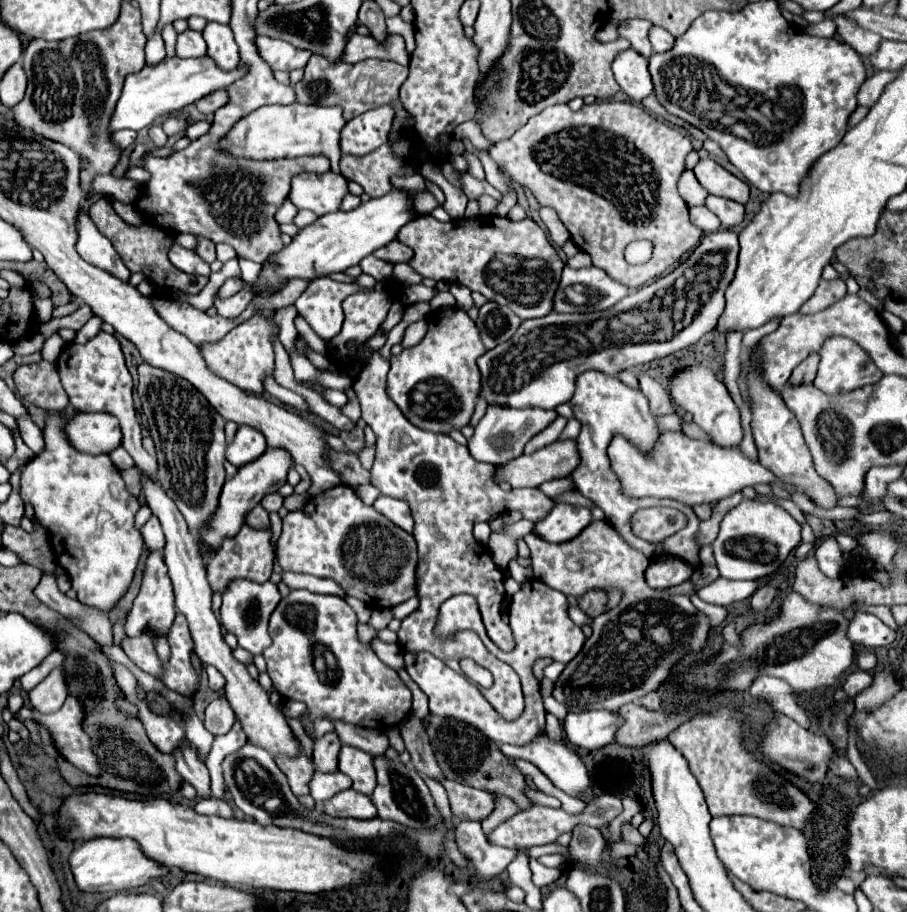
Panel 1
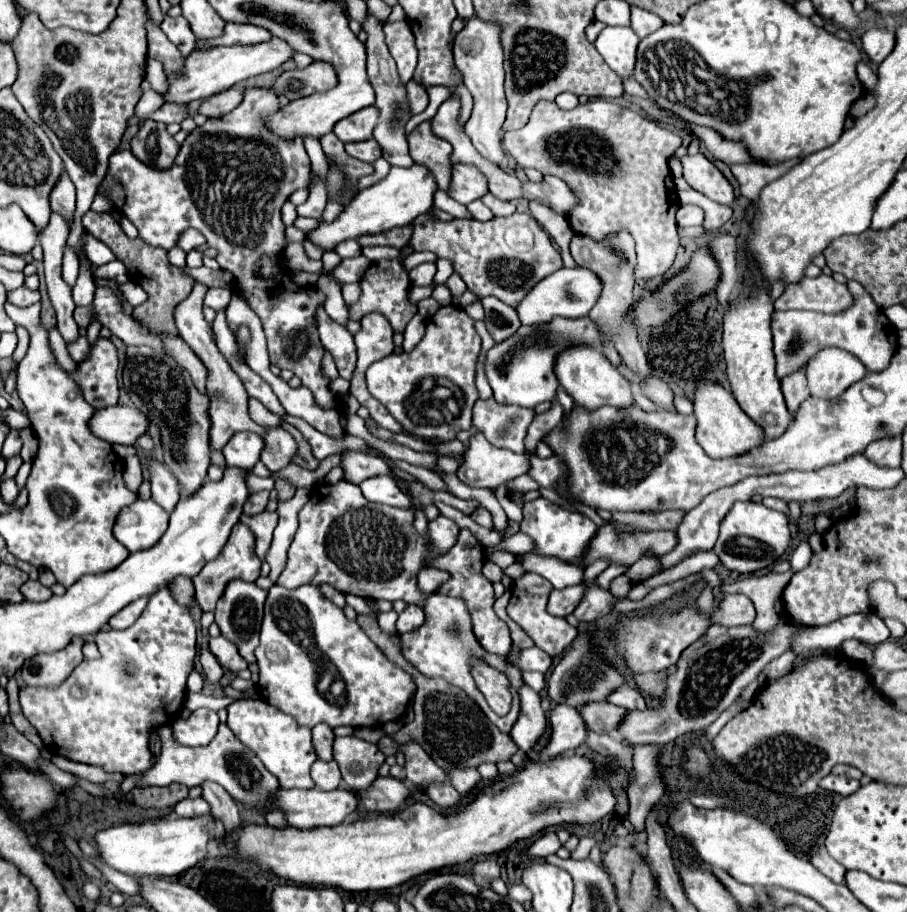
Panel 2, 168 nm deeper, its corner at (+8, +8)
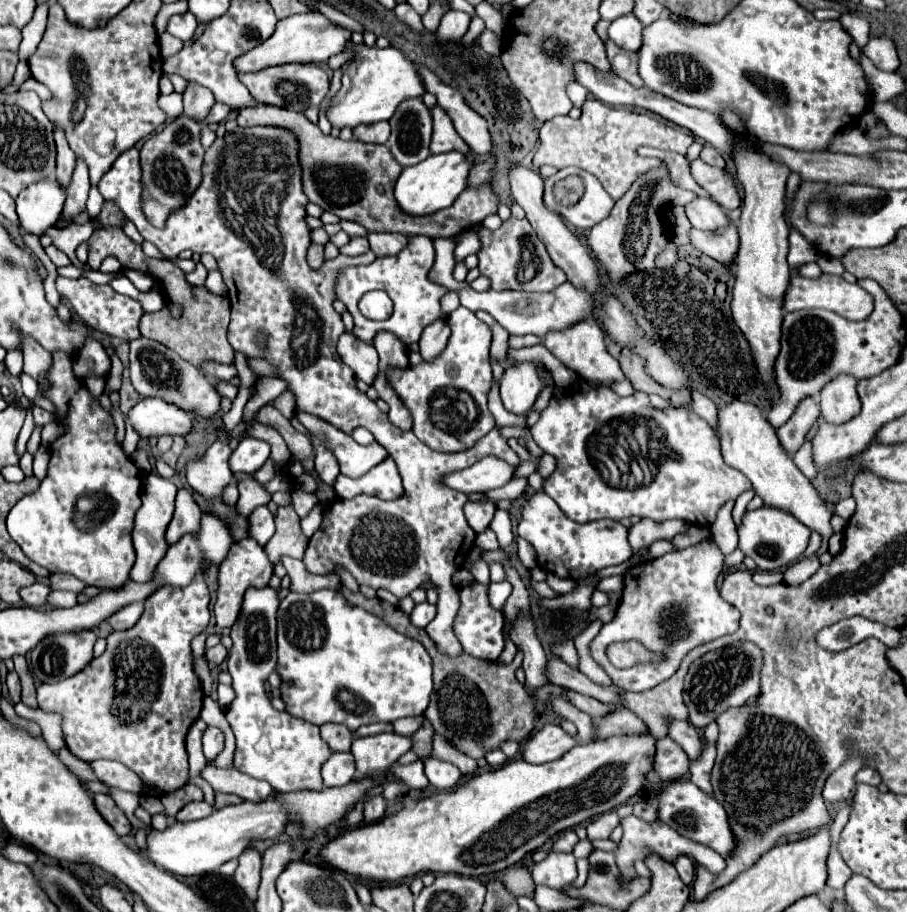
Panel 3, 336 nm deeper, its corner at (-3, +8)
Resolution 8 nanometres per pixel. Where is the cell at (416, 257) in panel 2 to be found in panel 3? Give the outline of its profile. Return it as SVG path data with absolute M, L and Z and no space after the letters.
M465 230L457 238L457 248L455 248L455 260L463 260L469 254L477 254L481 250L481 240L479 240L479 230Z

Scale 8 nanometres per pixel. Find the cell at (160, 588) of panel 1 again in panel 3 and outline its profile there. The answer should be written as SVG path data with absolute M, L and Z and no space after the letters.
M139 602L127 604L119 612L115 612L115 616L111 616L109 624L113 626L113 630L127 630L131 628L131 624L135 624L135 620L139 620L141 612L143 612L143 604Z

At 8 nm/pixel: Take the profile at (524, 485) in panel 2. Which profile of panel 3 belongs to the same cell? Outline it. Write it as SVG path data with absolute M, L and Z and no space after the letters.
M517 478L517 480L511 480L509 484L497 488L497 490L491 490L491 492L485 492L485 498L483 502L499 502L499 500L515 500L519 498L523 492L525 492L525 486L527 486L527 478Z

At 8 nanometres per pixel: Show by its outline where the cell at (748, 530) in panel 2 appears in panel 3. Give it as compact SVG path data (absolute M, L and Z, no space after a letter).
M763 506L763 508L757 508L757 510L745 512L743 524L739 526L737 534L739 534L739 548L743 550L745 556L755 560L757 568L777 570L777 568L783 568L783 566L797 562L803 556L803 552L809 544L811 530L807 526L801 526L799 520L795 520L787 512Z

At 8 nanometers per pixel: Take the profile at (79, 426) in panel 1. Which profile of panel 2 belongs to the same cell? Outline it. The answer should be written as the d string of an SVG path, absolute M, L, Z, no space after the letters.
M108 406L96 410L90 418L90 430L100 440L110 444L134 444L146 432L148 420L132 406Z

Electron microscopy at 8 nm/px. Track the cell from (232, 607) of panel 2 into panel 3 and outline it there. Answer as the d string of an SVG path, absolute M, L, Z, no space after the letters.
M269 586L249 588L239 620L231 630L233 648L227 666L233 678L235 700L225 708L225 718L237 740L233 768L251 778L267 780L277 792L321 790L321 764L331 756L331 748L319 736L319 726L295 718L289 712L277 712L265 694L265 682L277 666L277 606L277 590Z

